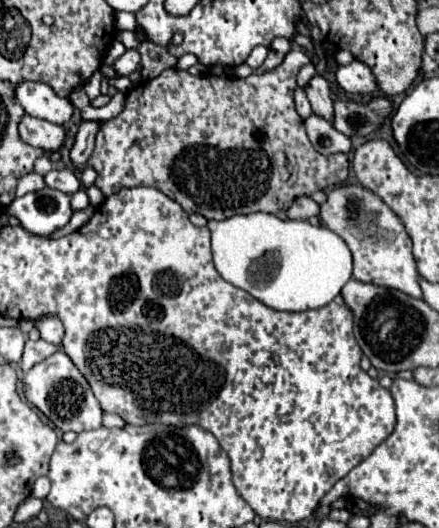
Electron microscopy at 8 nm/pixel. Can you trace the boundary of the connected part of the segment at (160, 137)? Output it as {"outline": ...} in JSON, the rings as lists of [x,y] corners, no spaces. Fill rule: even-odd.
{"outline":[[[293,47],[281,65],[245,79],[213,73],[191,75],[179,69],[165,69],[159,77],[141,81],[125,93],[123,111],[115,119],[103,123],[97,131],[95,151],[91,161],[87,161],[87,165],[99,173],[95,185],[105,197],[123,187],[155,187],[177,201],[187,213],[199,213],[207,219],[227,219],[257,211],[281,215],[295,197],[309,197],[329,185],[343,183],[349,173],[347,155],[321,155],[315,151],[305,133],[303,119],[295,111],[293,91],[297,87],[297,73],[310,62],[301,49]],[[277,157],[285,161],[285,179],[277,165]]]}

